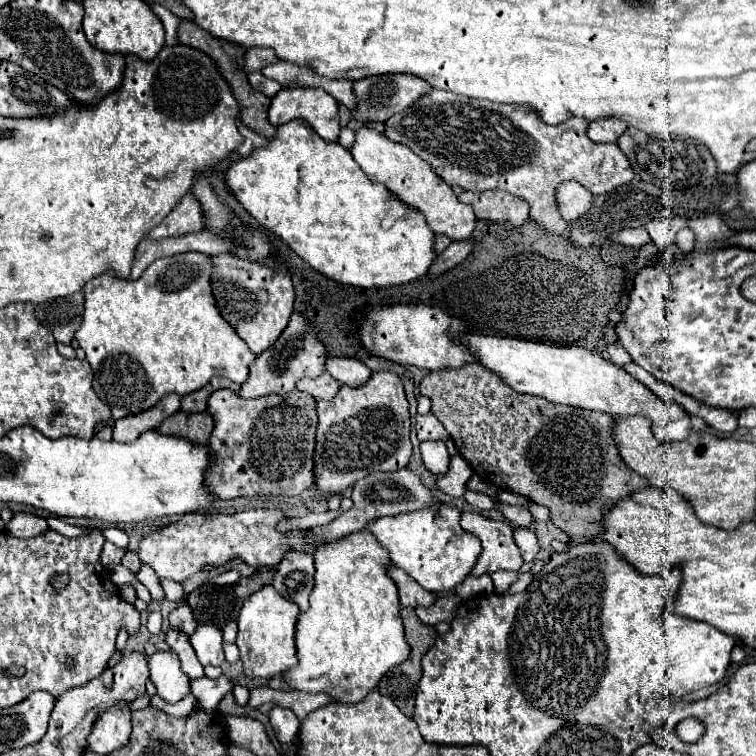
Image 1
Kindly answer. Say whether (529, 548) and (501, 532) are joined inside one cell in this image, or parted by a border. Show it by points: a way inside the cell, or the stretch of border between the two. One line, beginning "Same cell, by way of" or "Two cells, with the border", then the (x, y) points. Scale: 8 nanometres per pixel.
Two cells, with the border (514, 528), (513, 539), (515, 540), (515, 543), (517, 544), (519, 551), (521, 552), (521, 557), (523, 558), (524, 562)

